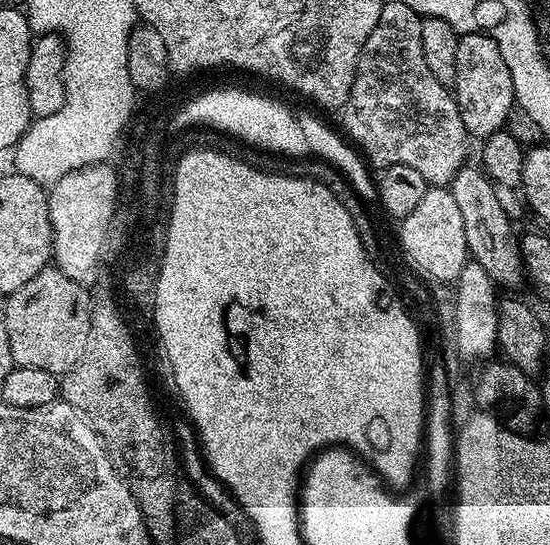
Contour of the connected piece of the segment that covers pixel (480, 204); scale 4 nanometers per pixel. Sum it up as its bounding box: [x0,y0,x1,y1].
[449,165,524,288]

